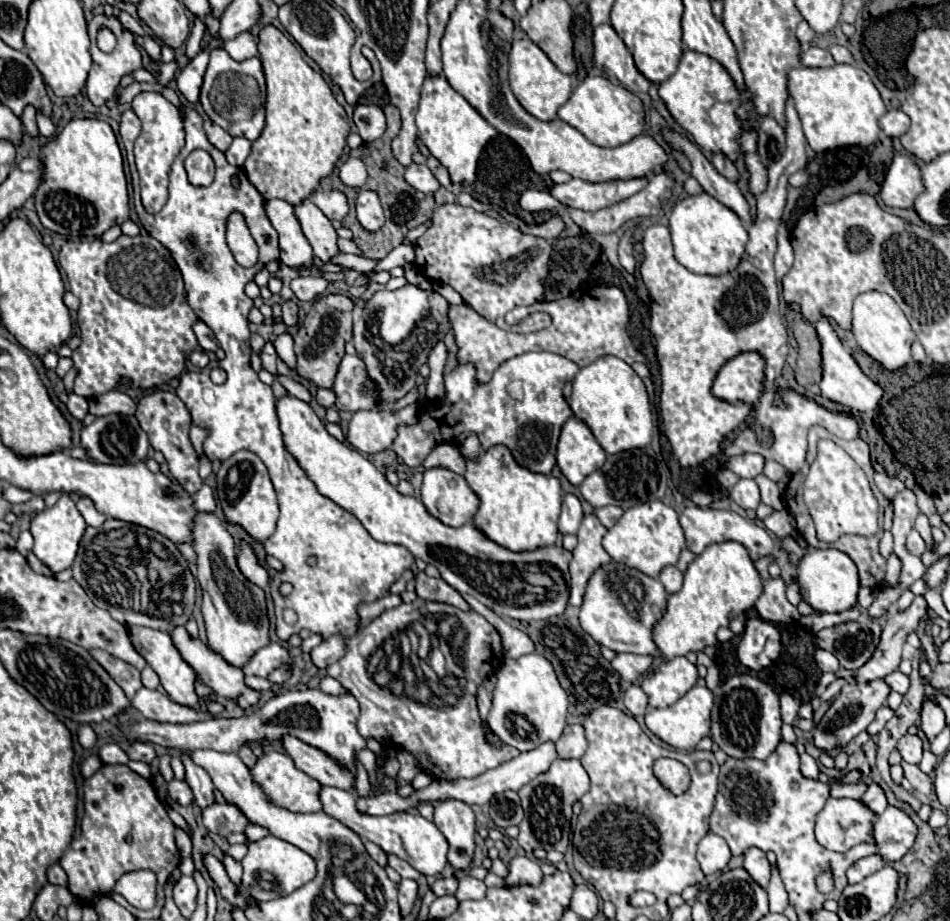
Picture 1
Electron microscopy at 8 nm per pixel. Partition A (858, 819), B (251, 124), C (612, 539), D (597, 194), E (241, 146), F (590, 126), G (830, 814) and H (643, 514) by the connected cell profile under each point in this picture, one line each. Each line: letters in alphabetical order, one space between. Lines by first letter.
A G
B
C H
D
E
F

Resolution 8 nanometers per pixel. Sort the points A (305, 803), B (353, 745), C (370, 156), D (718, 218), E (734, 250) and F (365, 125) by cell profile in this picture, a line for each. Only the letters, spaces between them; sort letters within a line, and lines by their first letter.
A
B
C
D E
F

